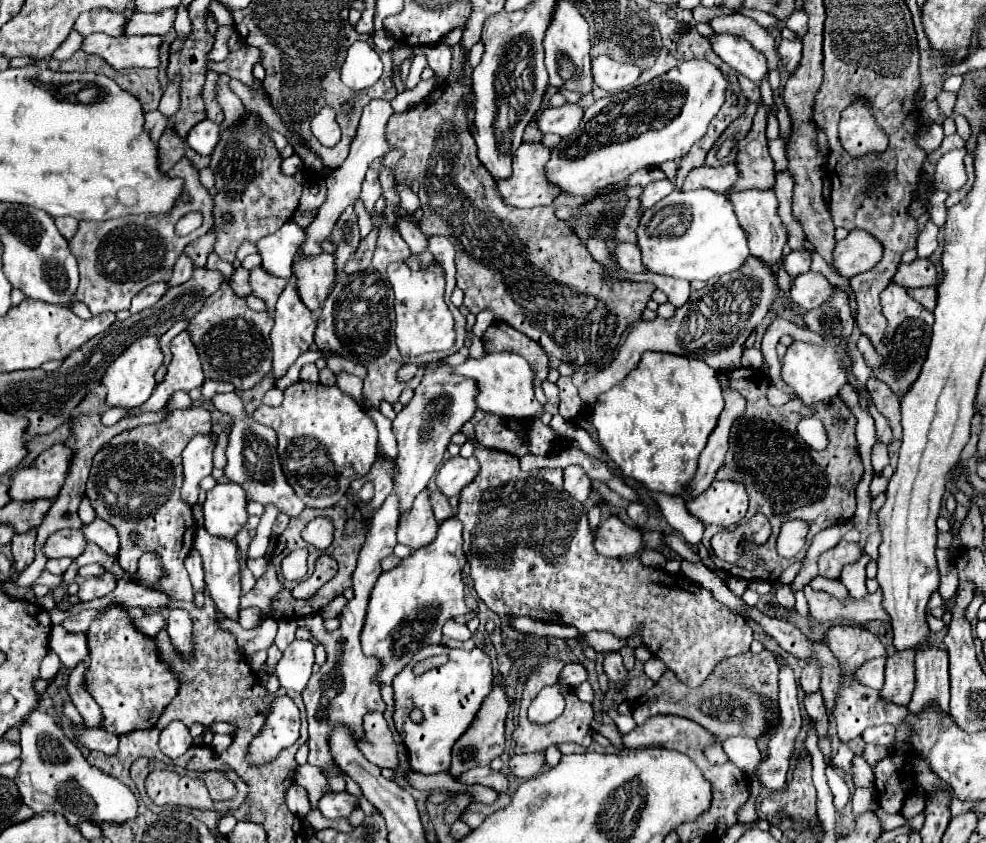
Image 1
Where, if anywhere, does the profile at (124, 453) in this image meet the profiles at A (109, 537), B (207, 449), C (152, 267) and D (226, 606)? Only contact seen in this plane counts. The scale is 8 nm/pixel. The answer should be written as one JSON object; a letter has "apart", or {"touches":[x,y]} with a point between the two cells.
{"A":{"touches":[114,527]},"B":{"touches":[183,467]},"C":"apart","D":{"touches":[193,537]}}

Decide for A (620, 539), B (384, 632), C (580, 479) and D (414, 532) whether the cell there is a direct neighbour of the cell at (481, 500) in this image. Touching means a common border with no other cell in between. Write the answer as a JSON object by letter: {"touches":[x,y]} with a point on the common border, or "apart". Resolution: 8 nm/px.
{"A":{"touches":[608,556]},"B":{"touches":[462,537]},"C":{"touches":[568,492]},"D":"apart"}

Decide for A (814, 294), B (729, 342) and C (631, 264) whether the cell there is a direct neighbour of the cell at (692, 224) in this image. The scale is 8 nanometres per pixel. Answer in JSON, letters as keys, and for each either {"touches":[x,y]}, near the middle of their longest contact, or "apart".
{"A":"apart","B":{"touches":[729,271]},"C":{"touches":[640,257]}}

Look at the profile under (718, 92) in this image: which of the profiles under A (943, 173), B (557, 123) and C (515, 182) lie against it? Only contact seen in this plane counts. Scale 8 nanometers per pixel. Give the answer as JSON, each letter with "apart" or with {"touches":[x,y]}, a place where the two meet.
{"A":"apart","B":{"touches":[577,126]},"C":{"touches":[545,175]}}

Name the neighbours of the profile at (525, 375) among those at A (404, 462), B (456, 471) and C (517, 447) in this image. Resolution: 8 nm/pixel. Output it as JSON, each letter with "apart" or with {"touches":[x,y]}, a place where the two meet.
{"A":{"touches":[473,382]},"B":"apart","C":{"touches":[495,414]}}

